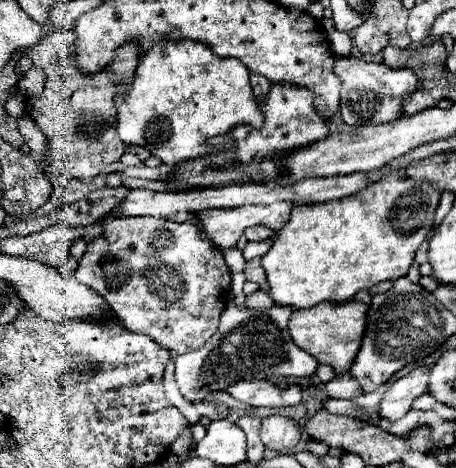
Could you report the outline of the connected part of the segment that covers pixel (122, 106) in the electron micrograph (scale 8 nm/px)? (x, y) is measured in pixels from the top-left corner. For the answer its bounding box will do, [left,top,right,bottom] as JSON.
[117,40,263,166]

